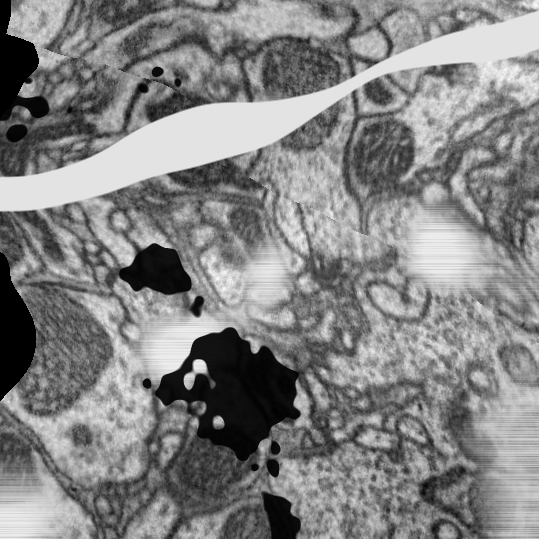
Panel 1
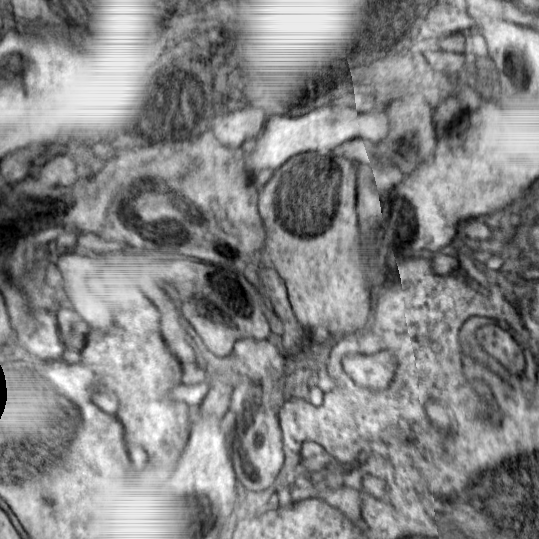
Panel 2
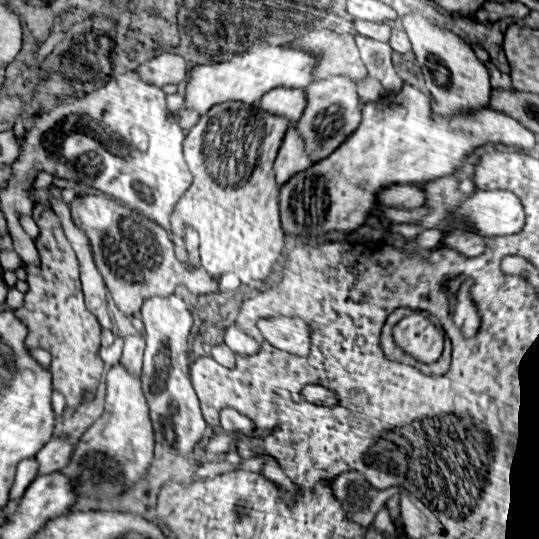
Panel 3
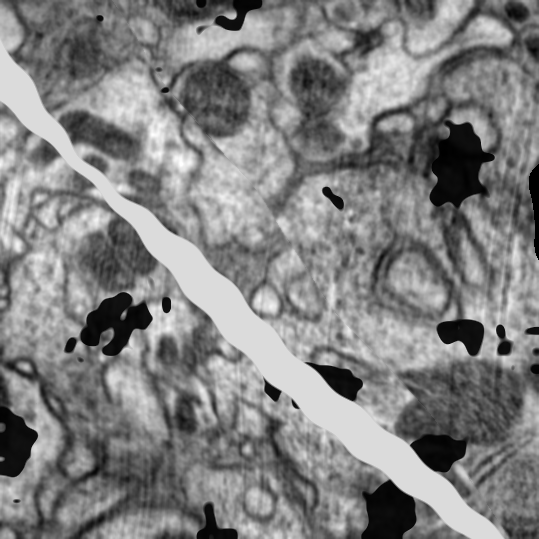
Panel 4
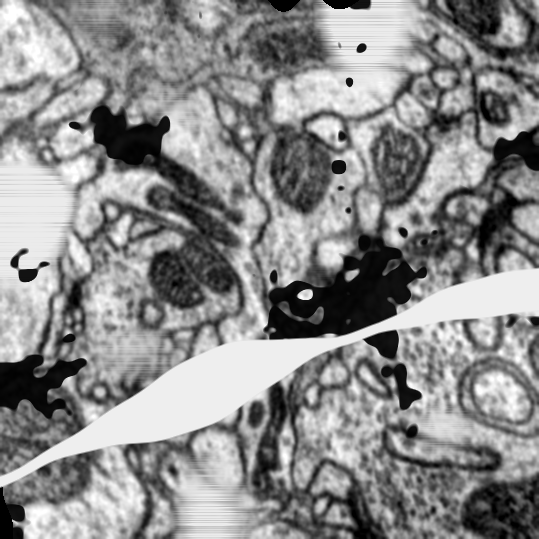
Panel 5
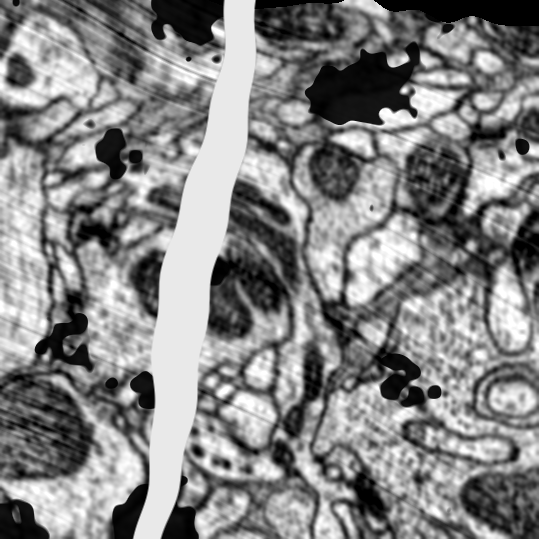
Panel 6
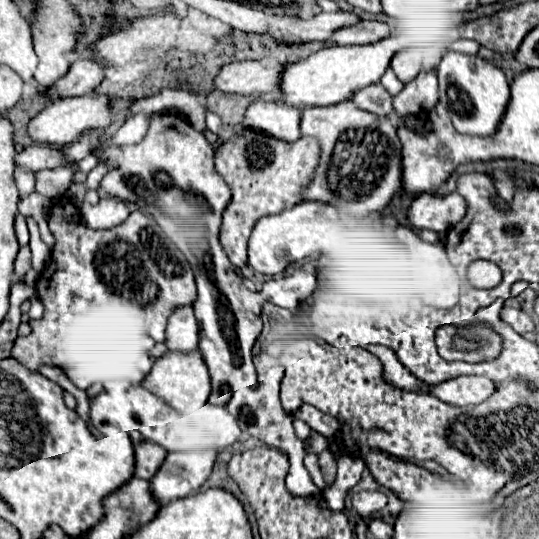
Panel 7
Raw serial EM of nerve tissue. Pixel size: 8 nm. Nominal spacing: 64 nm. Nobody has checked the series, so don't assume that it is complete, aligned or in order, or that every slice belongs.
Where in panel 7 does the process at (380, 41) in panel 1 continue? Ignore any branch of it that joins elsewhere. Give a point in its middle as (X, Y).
(282, 122)

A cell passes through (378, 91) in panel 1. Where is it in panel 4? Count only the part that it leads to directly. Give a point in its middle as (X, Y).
(288, 119)

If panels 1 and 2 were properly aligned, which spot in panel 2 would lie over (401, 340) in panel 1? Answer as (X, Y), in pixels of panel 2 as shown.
(365, 400)

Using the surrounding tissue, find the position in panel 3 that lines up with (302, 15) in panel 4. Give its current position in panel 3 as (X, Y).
(341, 54)

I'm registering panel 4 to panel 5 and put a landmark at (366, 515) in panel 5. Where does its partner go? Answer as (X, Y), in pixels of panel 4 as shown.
(287, 455)

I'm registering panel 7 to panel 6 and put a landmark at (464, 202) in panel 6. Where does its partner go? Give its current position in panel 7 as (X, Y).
(394, 189)

